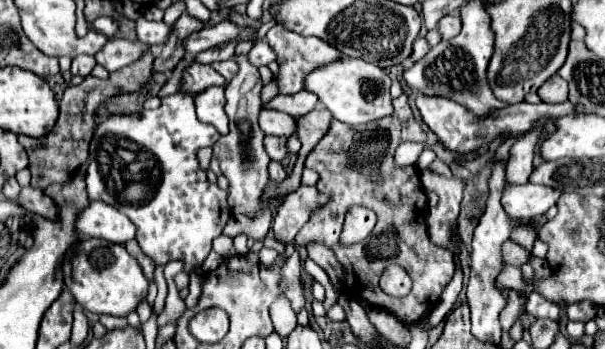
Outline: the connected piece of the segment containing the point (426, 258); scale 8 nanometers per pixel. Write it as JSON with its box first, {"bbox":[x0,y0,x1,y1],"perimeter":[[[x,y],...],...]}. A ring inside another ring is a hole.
{"bbox":[295,95,455,325],"perimeter":[[[407,95],[393,99],[393,113],[389,117],[359,125],[357,129],[333,119],[329,125],[329,133],[325,133],[325,137],[313,147],[305,161],[307,169],[319,173],[319,181],[315,185],[317,191],[331,193],[333,201],[315,209],[313,217],[309,217],[309,221],[295,237],[297,245],[307,245],[309,241],[327,241],[345,273],[341,293],[369,307],[383,309],[405,325],[413,325],[433,311],[445,285],[455,273],[453,253],[447,247],[435,245],[429,239],[425,223],[429,215],[429,205],[419,171],[411,167],[399,169],[395,165],[395,149],[403,141],[425,141],[425,137],[425,131],[415,121],[415,115],[407,103]],[[349,205],[373,209],[377,215],[377,223],[373,233],[365,241],[351,247],[341,247],[337,241]],[[389,265],[401,265],[407,269],[413,281],[409,295],[395,299],[381,291],[377,281],[383,269]]]}

